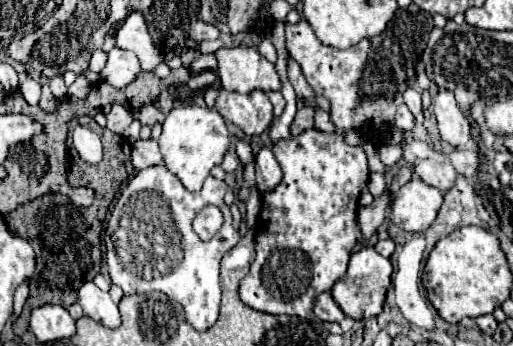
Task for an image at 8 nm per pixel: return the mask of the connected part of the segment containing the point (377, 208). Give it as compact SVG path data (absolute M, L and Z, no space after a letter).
M380 196L372 202L372 206L358 208L358 224L360 224L360 240L356 242L356 248L352 252L358 252L368 244L368 240L374 236L378 226L384 222L386 208L390 204L390 196Z

